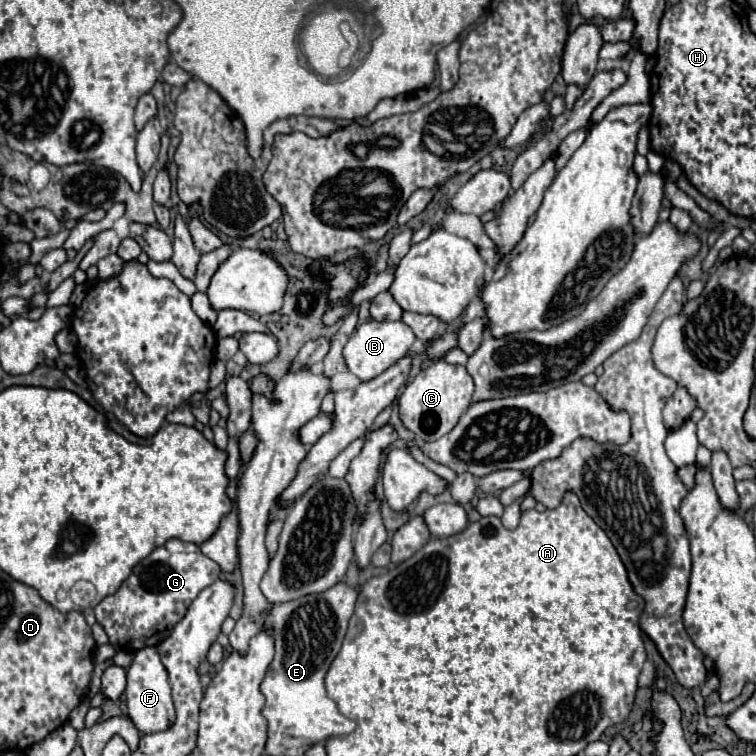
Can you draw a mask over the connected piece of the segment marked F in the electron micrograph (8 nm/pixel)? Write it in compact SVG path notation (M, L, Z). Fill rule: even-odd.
M145 647L135 653L131 667L127 669L127 689L125 699L129 707L129 719L141 735L151 735L157 731L167 731L175 723L175 707L171 701L171 685L167 681L167 671L159 661L155 647Z

